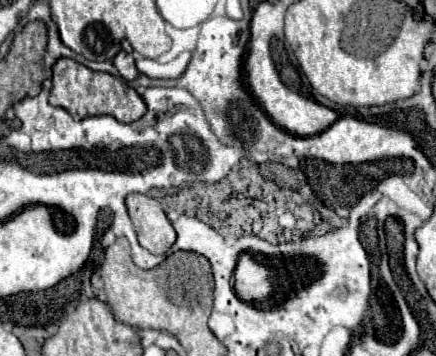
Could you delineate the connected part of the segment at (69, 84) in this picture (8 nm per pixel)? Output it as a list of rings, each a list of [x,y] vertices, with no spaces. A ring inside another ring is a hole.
[[[58,59],[52,67],[52,91],[50,105],[66,109],[74,119],[84,119],[88,115],[112,115],[118,121],[130,123],[144,115],[146,103],[144,99],[122,79],[110,73],[96,73],[74,59]]]

